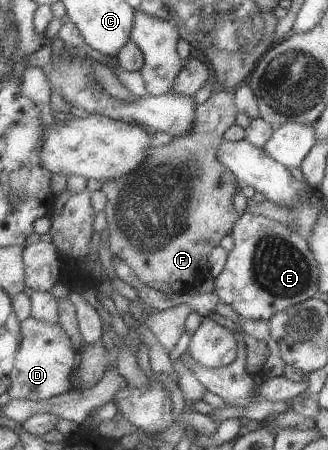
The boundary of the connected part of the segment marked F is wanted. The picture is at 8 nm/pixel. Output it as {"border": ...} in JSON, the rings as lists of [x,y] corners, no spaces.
{"border":[[[223,90],[220,93],[213,93],[207,101],[199,104],[197,119],[194,128],[192,131],[190,131],[190,133],[180,138],[173,138],[173,141],[168,145],[157,144],[154,148],[151,148],[149,150],[149,157],[147,158],[147,161],[136,172],[130,173],[122,178],[113,178],[106,181],[102,191],[105,192],[107,198],[109,199],[105,211],[107,212],[109,222],[108,236],[111,242],[111,250],[114,255],[127,262],[127,264],[134,271],[137,279],[146,284],[146,286],[155,288],[157,291],[163,292],[164,294],[186,294],[194,291],[198,282],[212,278],[213,274],[212,269],[210,268],[209,258],[212,256],[212,253],[218,249],[218,247],[221,247],[222,239],[233,234],[235,226],[244,215],[238,215],[236,205],[234,205],[236,195],[242,193],[242,182],[236,176],[236,173],[234,173],[230,167],[227,167],[219,159],[219,149],[227,140],[226,136],[228,131],[234,125],[237,125],[237,120],[240,113],[239,106],[237,105],[236,91]]]}

